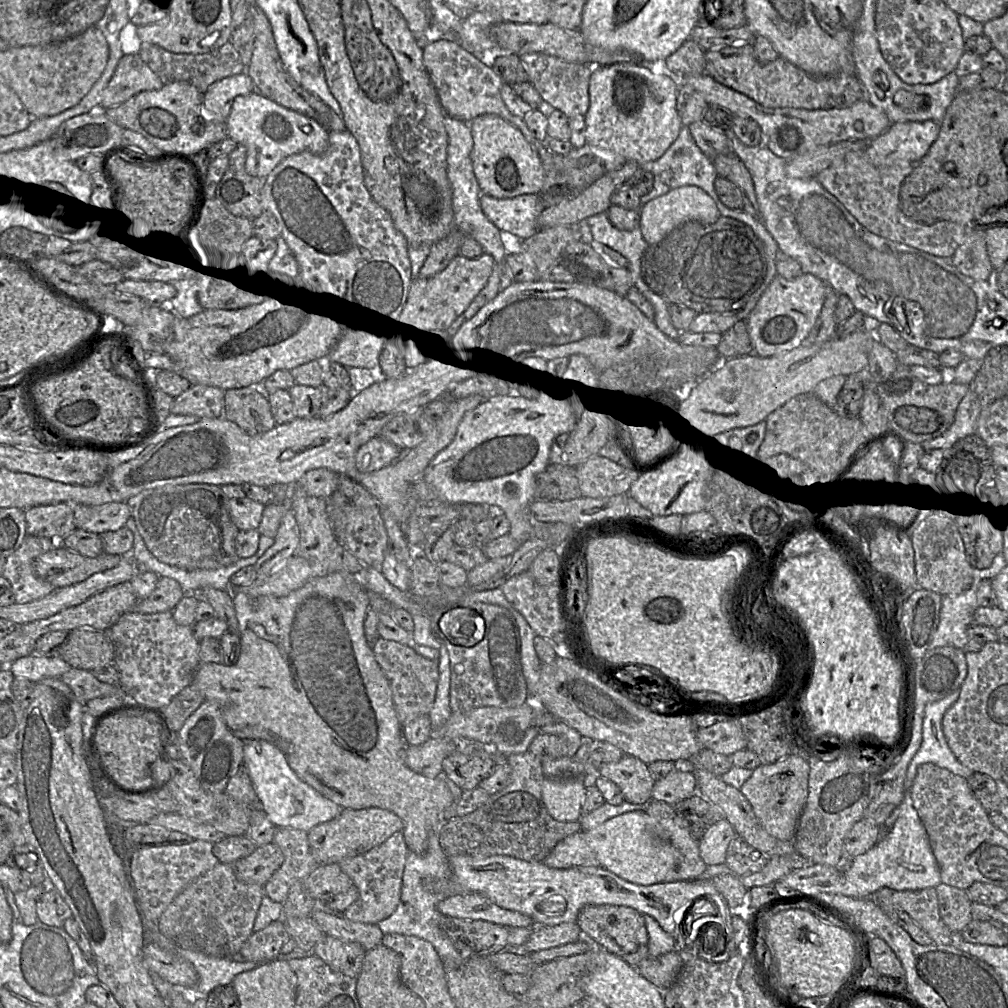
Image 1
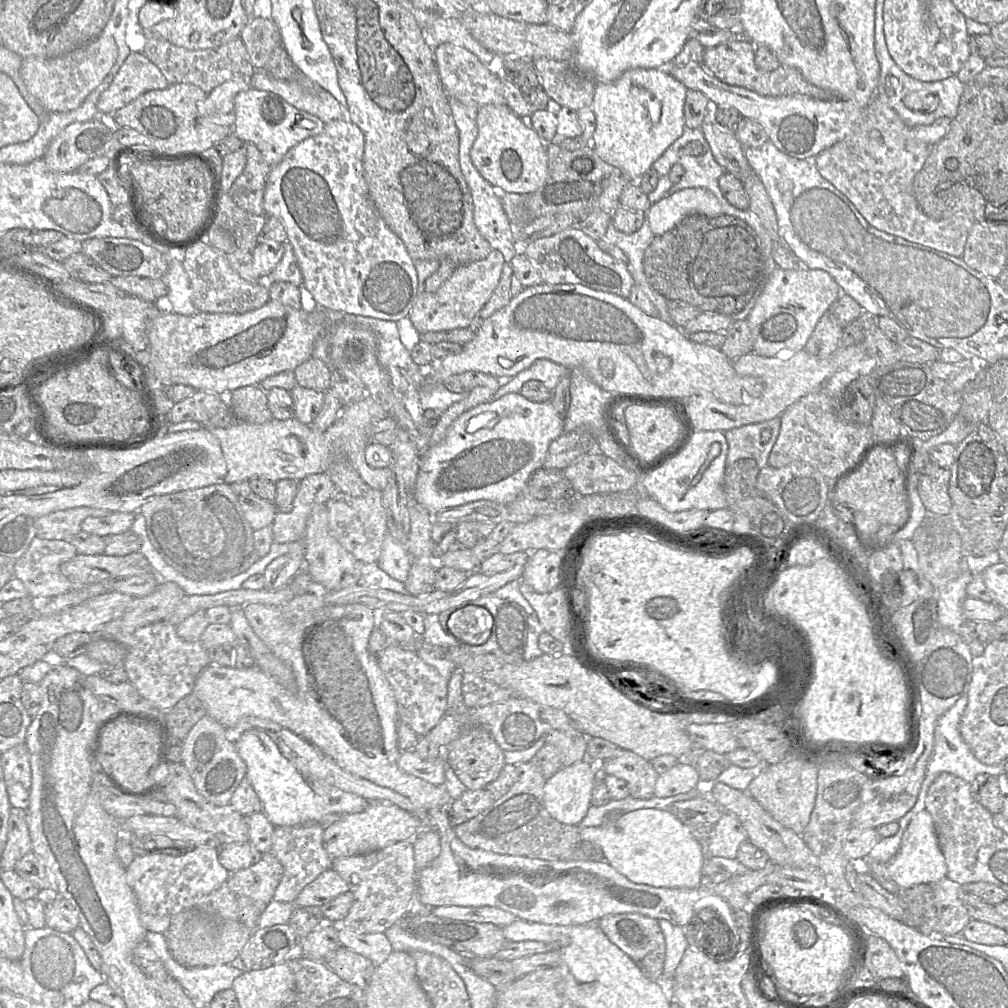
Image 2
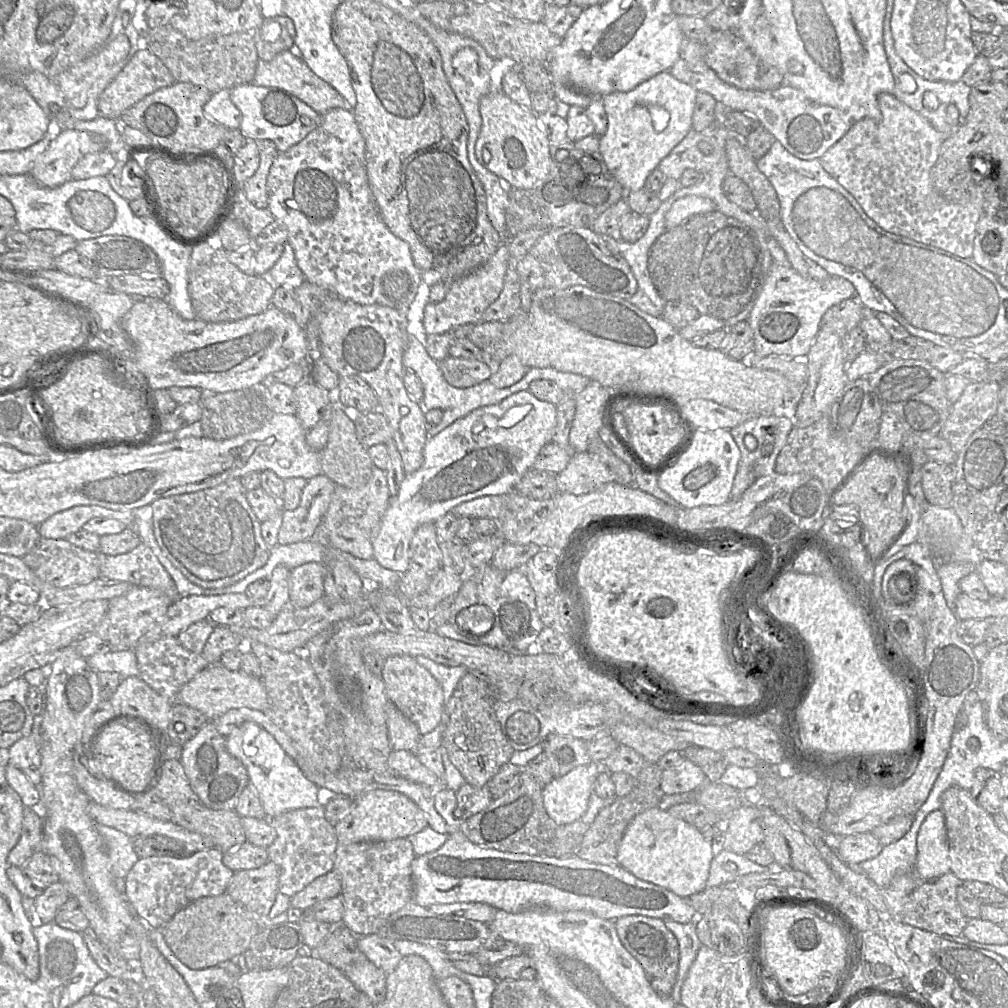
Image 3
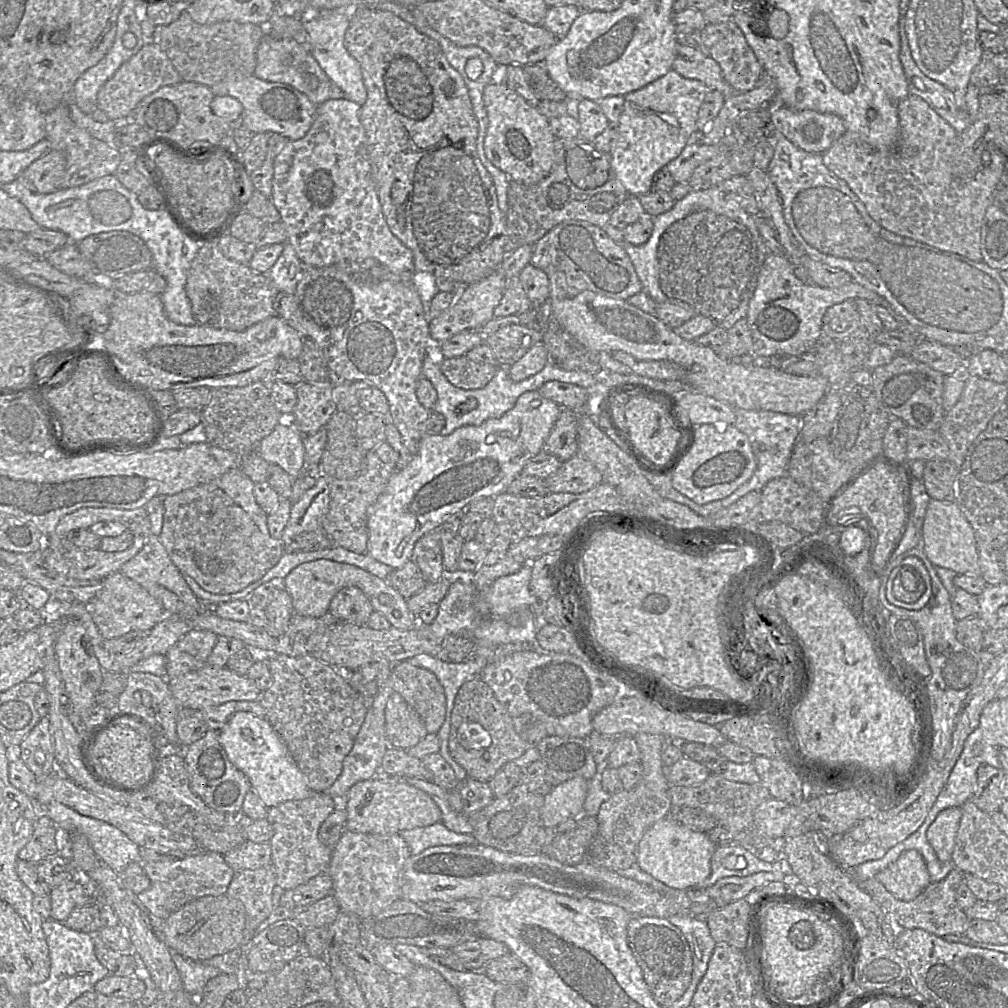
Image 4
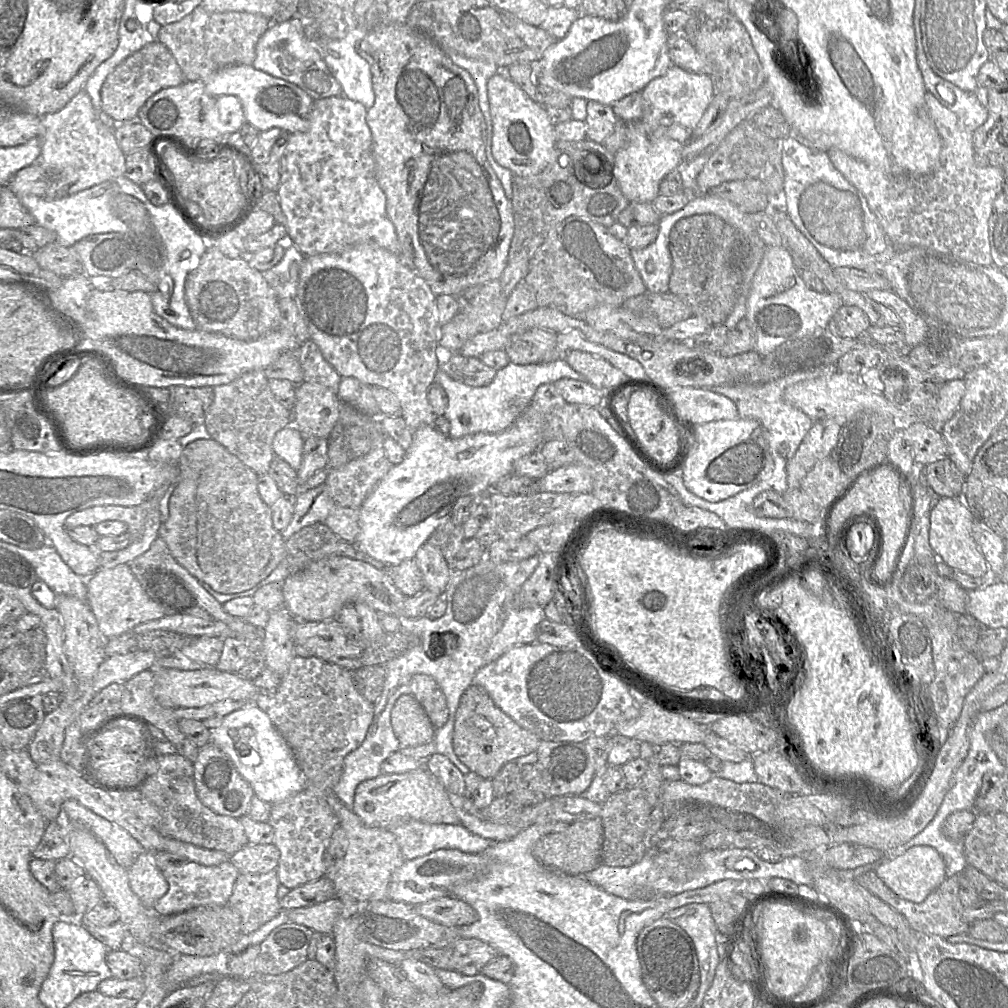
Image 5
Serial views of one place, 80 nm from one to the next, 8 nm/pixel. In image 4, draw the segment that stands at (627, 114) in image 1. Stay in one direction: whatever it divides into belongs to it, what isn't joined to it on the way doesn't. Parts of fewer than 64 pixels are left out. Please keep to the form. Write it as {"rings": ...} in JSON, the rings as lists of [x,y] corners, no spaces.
{"rings":[[[672,69],[643,88],[624,95],[624,108],[616,125],[610,155],[615,175],[629,195],[641,196],[653,190],[655,173],[700,135],[698,111],[709,91],[703,82],[684,78]]]}

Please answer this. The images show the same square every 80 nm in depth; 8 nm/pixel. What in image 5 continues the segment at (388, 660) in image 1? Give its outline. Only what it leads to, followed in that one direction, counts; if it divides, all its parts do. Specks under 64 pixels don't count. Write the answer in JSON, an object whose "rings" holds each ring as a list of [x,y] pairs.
{"rings":[[[415,674],[410,680],[411,695],[422,705],[435,729],[448,719],[446,697],[436,681],[426,674]]]}

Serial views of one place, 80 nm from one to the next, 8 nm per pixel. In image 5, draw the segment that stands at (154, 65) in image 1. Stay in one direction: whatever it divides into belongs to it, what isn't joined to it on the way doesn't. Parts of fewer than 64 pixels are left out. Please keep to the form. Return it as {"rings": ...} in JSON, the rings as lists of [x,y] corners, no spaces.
{"rings":[[[198,6],[181,20],[162,26],[157,41],[174,56],[185,81],[205,82],[224,67],[253,65],[256,44],[271,24],[271,19],[260,14],[234,11],[210,13]]]}

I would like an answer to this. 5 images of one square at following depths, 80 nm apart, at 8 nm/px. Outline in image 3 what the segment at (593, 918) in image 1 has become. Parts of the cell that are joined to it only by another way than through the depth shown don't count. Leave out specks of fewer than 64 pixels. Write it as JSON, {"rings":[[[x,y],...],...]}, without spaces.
{"rings":[[[626,915],[615,920],[618,937],[640,963],[652,988],[661,996],[671,996],[679,968],[679,945],[664,920],[642,915]]]}

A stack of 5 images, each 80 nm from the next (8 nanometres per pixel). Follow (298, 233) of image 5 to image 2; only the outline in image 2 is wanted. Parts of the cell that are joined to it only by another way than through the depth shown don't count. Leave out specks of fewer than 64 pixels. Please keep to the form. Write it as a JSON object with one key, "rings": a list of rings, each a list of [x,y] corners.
{"rings":[[[334,120],[325,123],[323,130],[319,134],[295,145],[276,166],[271,168],[264,190],[264,211],[266,216],[277,218],[283,225],[287,234],[287,242],[293,247],[303,275],[303,284],[300,287],[311,295],[311,298],[318,307],[330,311],[397,322],[409,315],[415,303],[419,293],[418,277],[414,262],[404,242],[387,226],[369,195],[369,190],[363,176],[364,147],[365,138],[362,131],[350,120]]]}

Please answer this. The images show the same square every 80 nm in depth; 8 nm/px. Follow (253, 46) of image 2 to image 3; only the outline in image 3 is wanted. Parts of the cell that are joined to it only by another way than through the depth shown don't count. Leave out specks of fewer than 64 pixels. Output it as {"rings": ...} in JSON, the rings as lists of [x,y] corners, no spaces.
{"rings":[[[284,15],[264,18],[253,32],[258,58],[272,60],[277,54],[294,47],[295,26],[293,21]]]}

